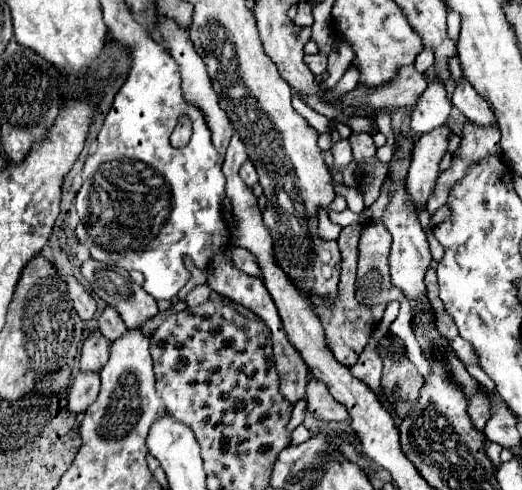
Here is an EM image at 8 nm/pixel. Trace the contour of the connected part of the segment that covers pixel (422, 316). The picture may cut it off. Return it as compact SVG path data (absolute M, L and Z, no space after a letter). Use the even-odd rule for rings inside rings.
M406 118L400 126L400 132L394 132L394 146L392 146L392 160L390 160L390 170L388 170L388 180L392 184L390 188L390 200L388 200L388 206L382 214L382 222L384 226L388 228L388 232L392 234L392 246L390 246L390 276L392 276L392 284L396 284L404 294L406 298L410 300L410 304L414 306L414 322L412 322L412 328L414 328L414 334L418 338L418 342L422 344L422 350L424 350L424 356L430 360L430 354L432 354L432 348L430 344L438 342L438 344L444 344L440 350L444 354L444 360L448 360L448 366L450 366L450 372L452 376L456 378L456 382L460 382L460 386L464 388L466 396L470 398L472 392L476 392L476 388L480 388L480 384L466 372L464 364L458 360L458 356L452 352L452 348L448 346L448 340L436 330L434 324L424 324L424 320L428 320L428 298L426 298L426 286L424 286L424 274L426 274L426 268L428 264L432 262L432 256L430 256L430 248L428 248L428 242L426 242L426 234L422 230L422 224L416 216L416 204L410 200L408 196L408 190L406 190L406 176L408 176L408 168L410 168L410 158L396 158L396 150L398 150L398 140L400 136L404 138L410 138L410 120Z

